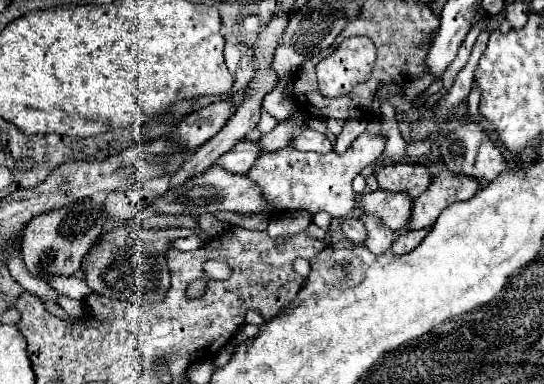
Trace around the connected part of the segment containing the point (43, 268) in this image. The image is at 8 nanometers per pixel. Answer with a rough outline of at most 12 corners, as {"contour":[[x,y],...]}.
{"contour":[[92,199],[36,215],[22,259],[44,281],[74,275],[108,211]]}

